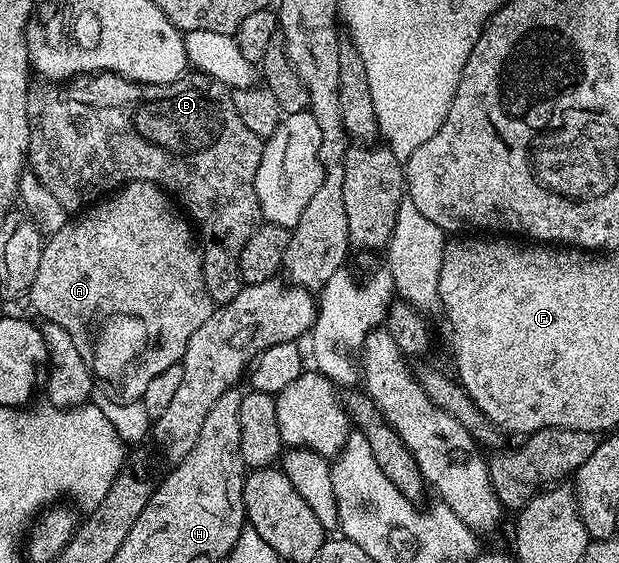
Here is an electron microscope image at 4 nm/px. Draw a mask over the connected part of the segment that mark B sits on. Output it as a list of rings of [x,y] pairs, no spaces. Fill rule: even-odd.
[[[99,72],[74,78],[60,90],[53,92],[53,96],[45,96],[45,100],[41,100],[41,174],[36,178],[52,199],[54,196],[63,207],[77,208],[76,210],[84,209],[110,195],[122,184],[128,184],[130,180],[146,180],[152,184],[158,184],[184,209],[188,219],[195,225],[196,231],[199,233],[205,289],[214,305],[220,306],[231,302],[231,298],[235,298],[239,294],[239,290],[243,286],[239,274],[239,254],[243,254],[243,246],[247,246],[247,238],[251,238],[251,234],[255,234],[258,224],[262,223],[259,198],[255,194],[255,174],[259,170],[262,147],[262,137],[251,134],[251,130],[247,130],[247,126],[243,126],[239,114],[235,114],[230,89],[209,76],[186,74],[170,84],[136,84],[133,80],[125,80],[111,72]]]

